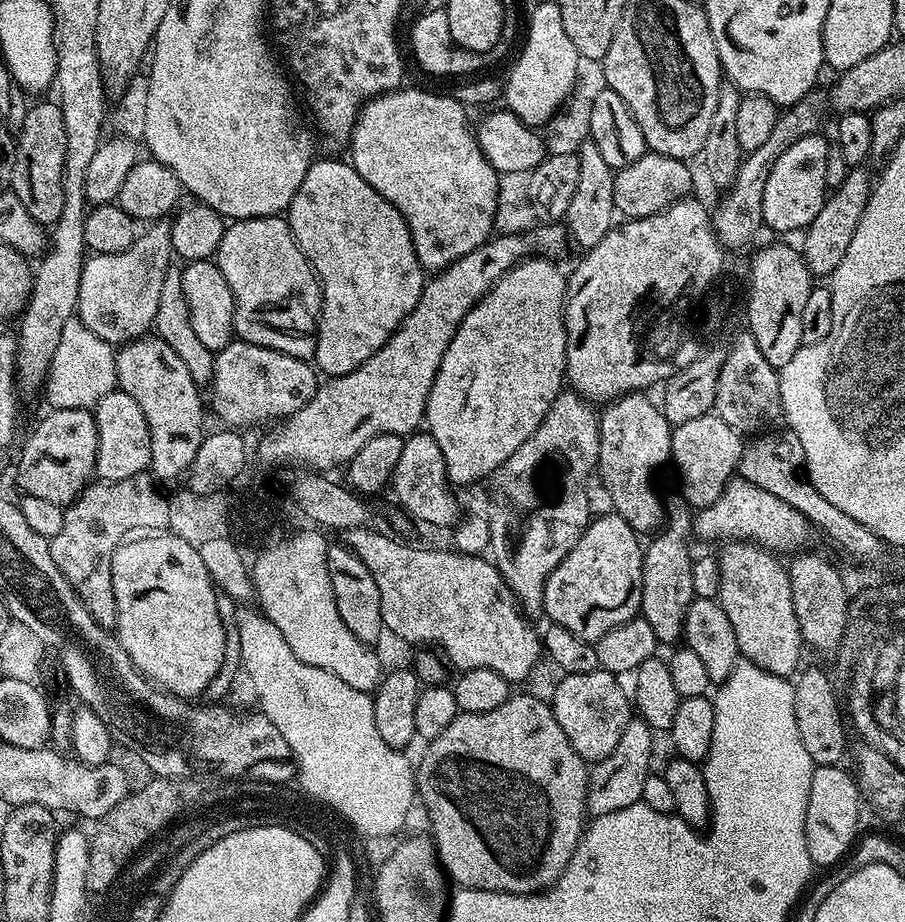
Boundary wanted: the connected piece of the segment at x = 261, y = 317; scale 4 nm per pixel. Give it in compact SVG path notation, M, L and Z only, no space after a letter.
M283 215L263 216L262 218L250 218L249 220L233 220L227 225L222 234L222 242L218 246L214 257L216 264L222 270L226 282L230 282L230 290L234 294L234 332L239 339L266 346L270 350L278 350L282 354L290 354L299 360L311 361L316 354L316 329L320 323L320 282L316 279L316 272L306 254L298 246L294 234L290 230L287 219Z

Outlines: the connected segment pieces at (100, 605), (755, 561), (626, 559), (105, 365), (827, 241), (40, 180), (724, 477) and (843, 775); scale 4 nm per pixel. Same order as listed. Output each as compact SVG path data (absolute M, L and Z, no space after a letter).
M148 472L121 480L89 483L76 500L64 508L62 530L50 540L54 566L58 566L66 582L70 582L94 622L103 628L115 629L118 614L112 585L112 555L125 540L141 530L168 528L169 497L163 496L156 487L157 481Z
M733 540L721 548L724 549L718 552L718 559L722 586L718 599L722 610L726 610L726 618L730 618L730 626L734 626L740 656L775 676L791 677L801 667L802 639L791 598L788 568L780 565L781 557L777 553L755 542Z
M607 514L591 521L584 533L578 538L578 542L558 562L558 566L546 578L544 587L543 615L553 624L570 630L572 636L579 640L595 642L606 634L606 630L614 630L622 622L631 620L637 615L642 602L642 570L644 569L644 548L641 537L630 527L621 516Z
M72 316L70 322L62 326L62 338L58 341L58 350L54 350L54 358L48 371L47 407L62 410L79 408L92 410L99 400L106 398L106 394L117 391L117 388L116 352L113 345L94 334L93 330L83 324L79 316Z
M867 167L849 168L846 174L846 182L842 182L842 186L831 189L827 193L822 210L818 210L818 218L814 218L814 222L810 222L804 236L804 248L802 247L802 255L808 271L813 277L824 278L831 277L834 270L838 270L838 265L842 263L842 258L846 255L846 249L850 246L850 241L854 239L854 230L858 230L858 222L862 222L862 210L866 210L866 202L872 196L874 187L874 176L867 172Z
M33 103L26 114L26 122L18 129L14 159L10 164L10 188L26 206L38 223L55 225L64 205L64 163L66 162L66 126L62 122L59 103Z
M715 414L673 427L670 464L676 467L676 476L680 479L679 495L689 508L699 510L718 502L724 487L737 475L744 445L741 433L726 426L726 422Z
M822 764L812 769L810 778L810 790L806 802L806 846L817 869L831 869L839 865L849 855L850 849L857 843L856 830L861 827L859 822L860 790L856 784L853 773L847 767L840 764Z

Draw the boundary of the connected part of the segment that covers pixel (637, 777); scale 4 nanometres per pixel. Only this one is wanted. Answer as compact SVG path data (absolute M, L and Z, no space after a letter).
M629 719L626 730L622 730L622 738L618 738L618 746L614 746L614 750L610 750L606 758L591 765L588 774L589 817L599 818L606 814L614 814L618 810L626 810L641 803L646 778L653 771L652 736L654 737L654 729L645 720Z

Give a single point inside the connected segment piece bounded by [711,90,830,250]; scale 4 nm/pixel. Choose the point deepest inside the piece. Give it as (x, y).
(739, 215)

